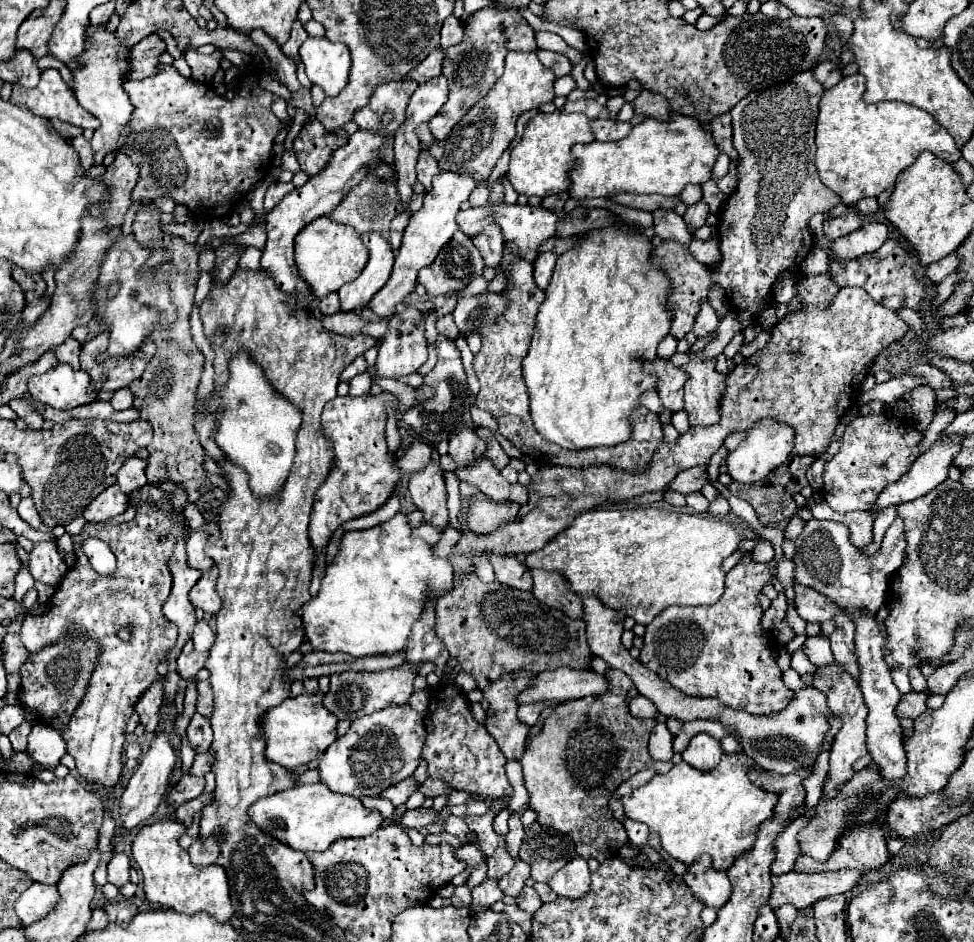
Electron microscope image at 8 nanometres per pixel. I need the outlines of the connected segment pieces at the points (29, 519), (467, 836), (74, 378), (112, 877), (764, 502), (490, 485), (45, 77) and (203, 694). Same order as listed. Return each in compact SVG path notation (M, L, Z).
M29 496L29 498L21 498L21 502L19 502L19 506L17 506L17 512L19 512L19 516L21 516L27 524L31 524L35 530L39 530L39 532L49 532L49 528L47 528L45 524L41 524L39 514L37 514L37 510L35 510L35 506L33 506L31 496Z
M451 816L451 818L445 822L445 830L451 832L451 834L455 834L463 844L467 844L467 842L473 840L473 838L471 838L471 832L469 832L469 828L467 828L467 824L463 822L463 818Z
M59 362L57 368L45 374L29 378L29 394L33 400L53 408L69 410L95 400L95 394L87 394L89 374L85 370L73 370L69 364Z
M123 852L113 854L113 858L107 864L107 880L121 888L123 884L129 882L129 868L131 868L131 864L129 864L127 854L123 854Z
M791 456L781 466L777 466L777 470L773 470L773 474L769 474L769 478L763 478L761 482L755 482L751 486L741 484L741 482L731 482L729 490L733 496L737 496L737 498L741 498L753 506L753 510L757 512L757 518L761 520L763 526L769 526L769 524L781 522L781 520L789 520L797 512L797 504L793 502L791 496L807 486L805 472L813 462L815 462L815 458L811 458L811 456L803 456L803 458Z
M485 456L469 466L457 468L455 474L461 482L477 486L481 494L485 494L487 498L491 498L495 502L507 502L507 500L513 500L519 504L527 502L527 488L521 484L511 486L501 476L501 472L493 466L493 462L489 462L489 458L485 458Z
M43 70L41 80L35 88L13 84L11 100L19 106L29 108L37 116L59 118L61 122L79 126L79 128L99 128L99 120L79 106L69 86L63 82L57 70Z
M199 682L199 684L197 684L197 690L199 690L197 712L199 712L199 714L205 714L205 716L209 718L209 716L211 716L211 710L213 710L213 694L211 694L211 686L209 686L209 682Z

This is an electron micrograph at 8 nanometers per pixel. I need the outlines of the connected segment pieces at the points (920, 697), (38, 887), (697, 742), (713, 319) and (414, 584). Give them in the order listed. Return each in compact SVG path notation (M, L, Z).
M909 692L901 698L899 706L897 706L897 716L899 718L911 718L915 720L921 712L925 712L925 700L927 700L929 692Z
M33 882L17 898L17 904L15 904L15 912L17 912L19 920L21 920L21 924L29 926L29 924L45 918L45 914L51 910L51 906L57 902L57 898L59 898L57 886Z
M695 734L689 742L689 746L685 748L685 752L681 754L683 760L691 766L695 766L697 770L713 770L717 768L717 762L723 756L723 748L719 744L719 740L715 740L709 734Z
M701 300L701 306L699 306L699 312L697 312L697 318L695 318L695 324L693 324L693 332L703 338L707 336L709 332L717 330L719 326L719 318L715 314L715 310L711 308L711 304L707 300Z
M397 512L393 518L373 528L345 532L339 554L327 566L317 598L304 604L297 612L303 620L309 642L315 650L345 652L355 658L373 656L373 654L393 656L407 650L411 626L421 618L429 602L429 594L435 594L435 598L439 598L453 586L451 562L447 558L437 556L433 546L415 538L411 532L413 526L407 514L403 512Z

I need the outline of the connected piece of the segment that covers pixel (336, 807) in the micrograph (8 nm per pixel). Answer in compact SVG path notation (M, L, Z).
M321 782L293 786L257 800L249 808L249 818L261 832L301 852L323 852L337 838L367 836L383 822L377 812L367 810L357 798L331 792Z

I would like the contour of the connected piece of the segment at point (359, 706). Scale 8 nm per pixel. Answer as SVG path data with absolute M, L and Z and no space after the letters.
M391 668L385 672L345 672L331 676L331 688L323 696L323 704L331 714L339 720L355 720L377 710L383 710L391 704L407 704L409 696L413 694L413 680L415 672L403 672L401 668Z

